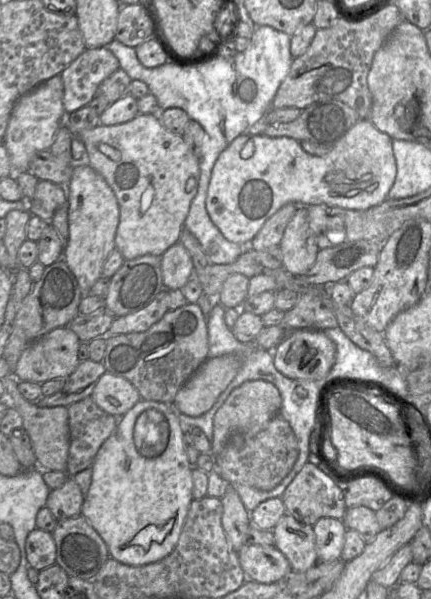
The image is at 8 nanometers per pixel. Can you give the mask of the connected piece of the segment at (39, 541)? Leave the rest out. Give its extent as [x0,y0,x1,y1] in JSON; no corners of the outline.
[25,530,56,571]

